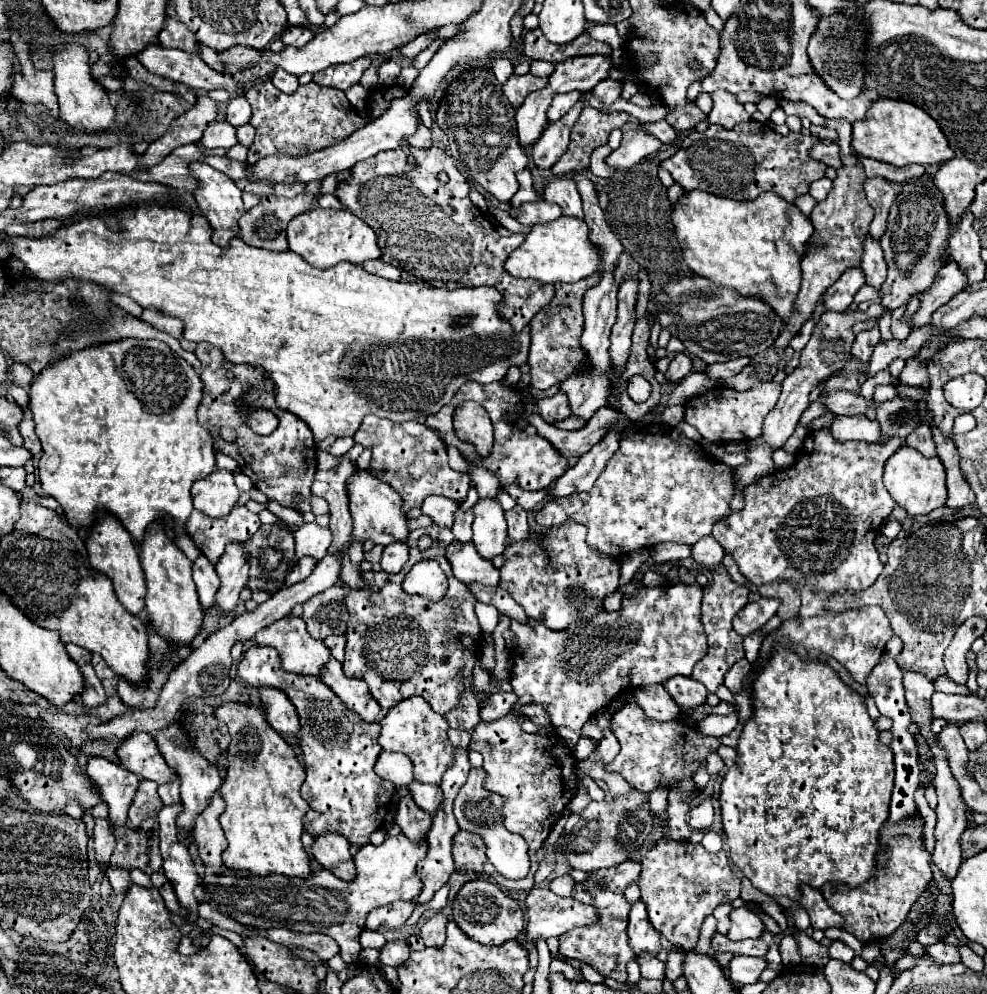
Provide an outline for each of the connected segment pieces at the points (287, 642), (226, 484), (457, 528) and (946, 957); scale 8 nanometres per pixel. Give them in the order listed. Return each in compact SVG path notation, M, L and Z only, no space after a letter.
M282 617L280 621L272 623L270 627L264 627L258 635L256 635L256 643L258 645L270 645L278 651L280 655L280 663L282 663L282 669L288 671L288 673L294 673L294 675L302 675L302 677L314 677L314 679L320 679L322 671L324 671L324 665L332 659L332 653L330 649L326 649L324 641L316 641L308 635L306 631L306 625L300 617Z
M216 469L192 485L194 509L206 513L208 517L226 515L238 501L238 495L240 491L234 483L234 475L228 469Z
M458 509L458 513L454 515L454 525L452 525L452 533L456 541L472 541L472 511L462 511Z
M942 941L926 947L926 953L928 953L936 963L942 963L942 965L946 965L946 963L958 963L958 961L960 961L960 955L958 955L956 947L946 945L946 943L942 943Z

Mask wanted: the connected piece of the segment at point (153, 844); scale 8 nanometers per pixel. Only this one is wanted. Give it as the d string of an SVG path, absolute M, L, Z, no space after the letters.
M142 779L138 793L134 797L134 803L128 812L128 827L116 829L112 827L112 832L116 835L116 849L110 857L110 865L118 865L124 869L142 869L144 873L152 875L162 867L162 855L158 849L158 811L162 809L162 801L158 797L158 783Z

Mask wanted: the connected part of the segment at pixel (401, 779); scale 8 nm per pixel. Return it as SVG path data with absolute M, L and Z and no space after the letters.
M384 751L378 761L376 761L376 773L386 779L392 781L396 787L400 785L410 785L414 781L414 773L412 773L412 765L410 759L404 753L390 753Z

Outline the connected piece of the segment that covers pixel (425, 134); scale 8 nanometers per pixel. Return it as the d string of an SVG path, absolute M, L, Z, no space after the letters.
M424 125L418 127L418 133L414 133L414 137L410 137L408 141L412 147L420 147L420 149L430 149L432 147L432 139L430 139L430 129L426 129Z

